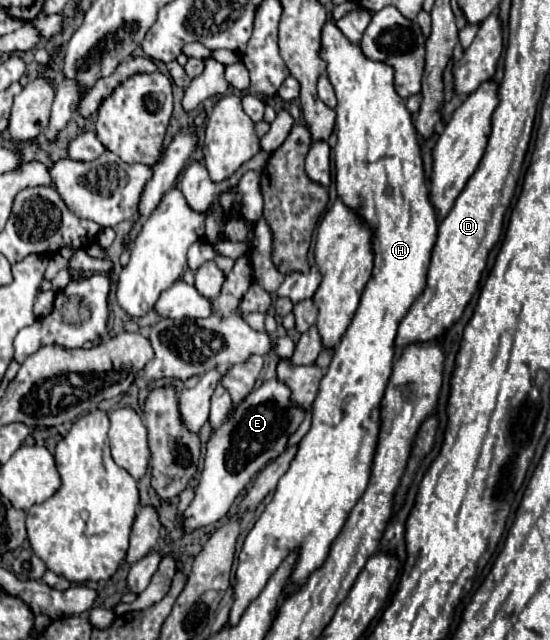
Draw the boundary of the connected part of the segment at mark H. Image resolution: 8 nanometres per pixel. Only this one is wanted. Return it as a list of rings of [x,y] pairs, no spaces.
[[[327,20],[321,32],[321,60],[327,64],[327,76],[337,94],[337,146],[335,152],[335,180],[337,192],[349,208],[359,210],[361,218],[369,222],[375,230],[373,250],[375,250],[375,268],[373,276],[365,286],[359,308],[343,334],[327,374],[319,384],[319,394],[313,402],[313,424],[307,436],[299,442],[297,456],[293,458],[289,470],[277,484],[273,500],[267,504],[261,518],[255,522],[251,532],[245,538],[243,550],[239,554],[237,566],[237,584],[235,584],[235,604],[229,614],[229,624],[237,624],[245,608],[257,594],[265,588],[269,576],[279,568],[279,564],[289,556],[291,550],[299,548],[297,570],[293,570],[291,582],[297,584],[301,578],[307,578],[329,552],[345,514],[353,508],[353,502],[361,496],[369,482],[369,470],[373,466],[373,454],[377,448],[377,434],[381,428],[381,410],[379,404],[383,399],[386,386],[392,374],[395,356],[395,336],[401,320],[405,318],[409,306],[417,300],[421,290],[425,290],[425,274],[429,268],[429,254],[433,242],[437,240],[437,216],[429,200],[429,188],[425,184],[423,160],[419,148],[419,136],[413,126],[411,112],[407,110],[405,100],[397,94],[393,86],[393,68],[385,62],[371,60],[363,54],[359,44],[353,44],[337,26],[335,20]]]

